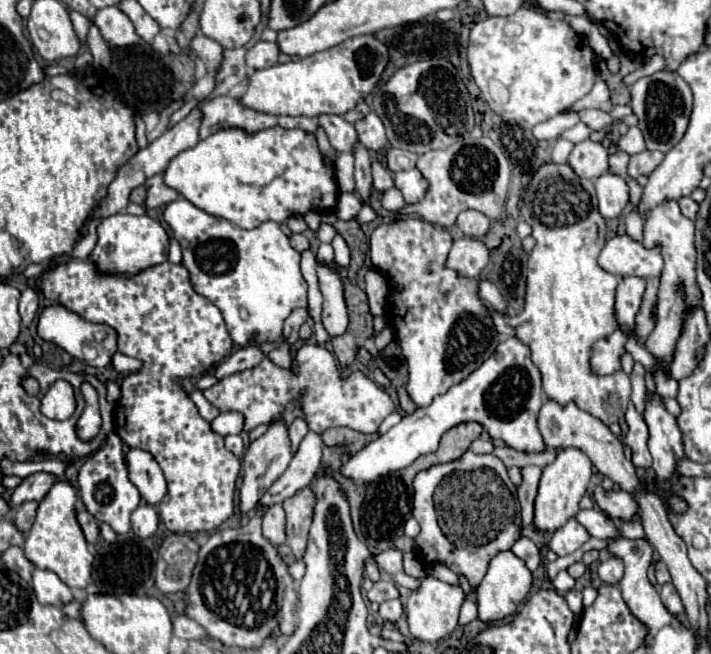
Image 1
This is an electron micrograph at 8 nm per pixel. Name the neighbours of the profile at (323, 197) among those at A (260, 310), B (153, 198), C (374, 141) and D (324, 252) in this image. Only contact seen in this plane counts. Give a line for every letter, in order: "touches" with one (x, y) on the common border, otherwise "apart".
A: touches (226, 218)
B: touches (170, 186)
C: apart
D: apart

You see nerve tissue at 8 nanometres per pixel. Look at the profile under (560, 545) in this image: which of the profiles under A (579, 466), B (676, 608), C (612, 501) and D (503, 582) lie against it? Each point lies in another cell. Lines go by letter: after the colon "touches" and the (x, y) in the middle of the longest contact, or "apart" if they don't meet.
A: touches (564, 524)
B: apart
C: apart
D: apart

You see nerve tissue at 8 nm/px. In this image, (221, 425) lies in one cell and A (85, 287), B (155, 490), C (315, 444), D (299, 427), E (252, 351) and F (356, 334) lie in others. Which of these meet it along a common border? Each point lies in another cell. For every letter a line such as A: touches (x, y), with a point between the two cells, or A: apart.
A: touches (215, 431)
B: apart
C: apart
D: apart
E: apart
F: apart

